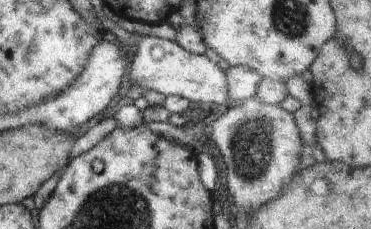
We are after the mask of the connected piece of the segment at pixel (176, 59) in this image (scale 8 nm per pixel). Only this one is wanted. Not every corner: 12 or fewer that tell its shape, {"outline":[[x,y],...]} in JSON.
{"outline":[[146,36],[127,84],[190,103],[231,105],[205,55]]}

